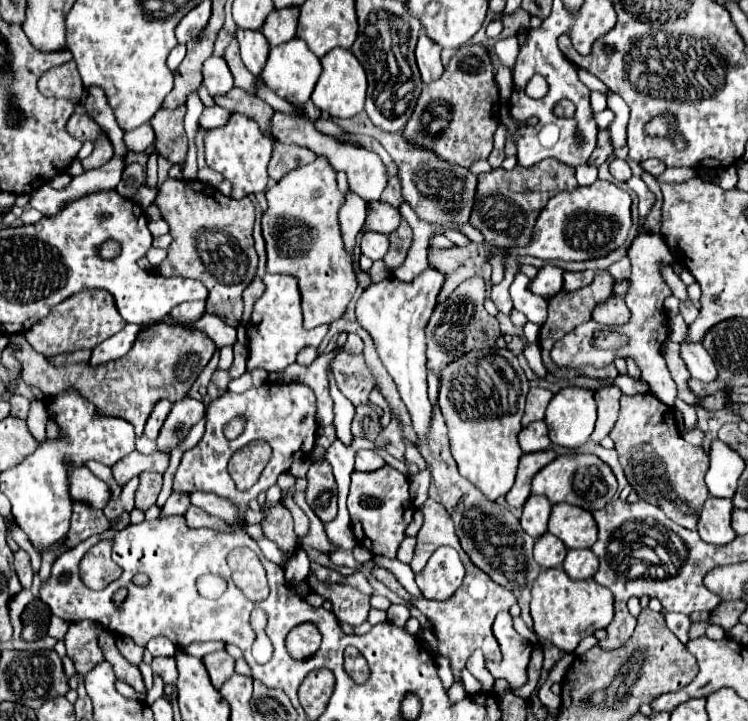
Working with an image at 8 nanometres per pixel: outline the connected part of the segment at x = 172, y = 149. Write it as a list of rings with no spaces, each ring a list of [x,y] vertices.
[[[181,105],[174,111],[160,109],[152,119],[150,127],[154,129],[154,147],[158,155],[166,157],[168,161],[182,165],[186,159],[188,151],[188,141],[186,141],[186,131],[184,131],[184,115],[186,107]]]

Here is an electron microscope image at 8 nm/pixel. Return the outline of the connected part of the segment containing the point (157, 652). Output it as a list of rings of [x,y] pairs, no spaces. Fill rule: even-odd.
[[[154,637],[154,639],[150,639],[148,645],[146,645],[146,649],[154,657],[172,657],[178,651],[178,647],[174,647],[174,643],[170,643],[170,639],[166,639],[166,637]]]

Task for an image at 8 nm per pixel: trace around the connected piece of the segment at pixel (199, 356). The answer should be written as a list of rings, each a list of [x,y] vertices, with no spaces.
[[[162,323],[144,327],[138,333],[136,343],[118,361],[102,363],[90,367],[88,363],[70,363],[70,365],[54,365],[50,359],[32,349],[32,345],[24,339],[24,335],[10,335],[10,345],[14,349],[14,357],[22,365],[22,379],[28,385],[38,387],[44,395],[52,397],[66,389],[78,389],[86,395],[102,415],[118,415],[130,421],[136,429],[136,435],[142,437],[144,423],[158,399],[168,399],[176,403],[186,397],[202,369],[212,359],[216,345],[214,341],[202,333],[186,327],[168,327]]]

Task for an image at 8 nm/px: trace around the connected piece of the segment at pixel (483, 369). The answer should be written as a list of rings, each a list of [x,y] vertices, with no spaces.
[[[498,347],[472,349],[442,369],[438,405],[440,405],[440,411],[448,425],[452,457],[458,463],[460,475],[470,479],[490,501],[504,497],[510,491],[510,487],[514,485],[518,459],[522,455],[522,449],[518,445],[518,433],[522,429],[520,419],[524,415],[524,401],[526,401],[528,389],[530,387],[528,387],[524,369],[520,367],[516,355],[510,349],[498,349]]]

